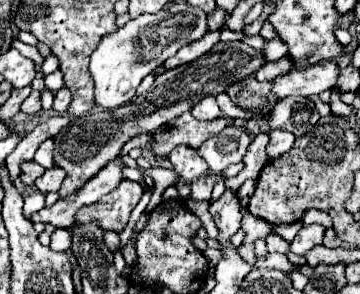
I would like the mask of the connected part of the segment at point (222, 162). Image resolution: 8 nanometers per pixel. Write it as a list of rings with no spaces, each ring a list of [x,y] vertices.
[[[226,126],[220,134],[206,140],[198,148],[198,154],[208,162],[212,172],[222,172],[230,164],[242,162],[244,154],[248,152],[250,142],[252,138],[246,130],[236,128],[236,126]]]

